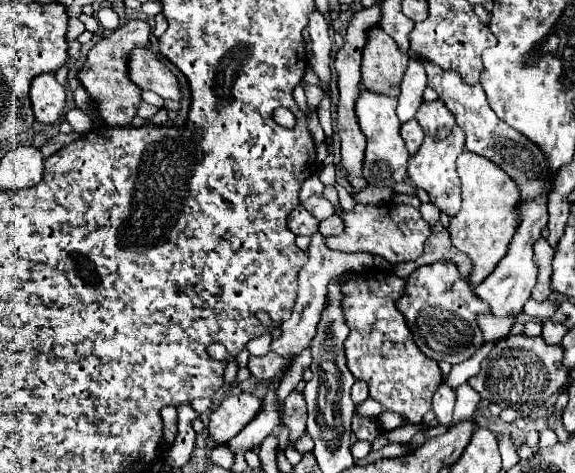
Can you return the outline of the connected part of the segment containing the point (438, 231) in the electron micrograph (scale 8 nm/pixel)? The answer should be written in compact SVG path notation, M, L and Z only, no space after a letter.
M440 221L432 225L432 235L426 239L424 245L424 255L416 261L416 265L430 265L434 261L452 261L458 265L458 271L466 277L472 273L474 267L472 261L466 257L466 253L458 251L450 243L450 233Z

